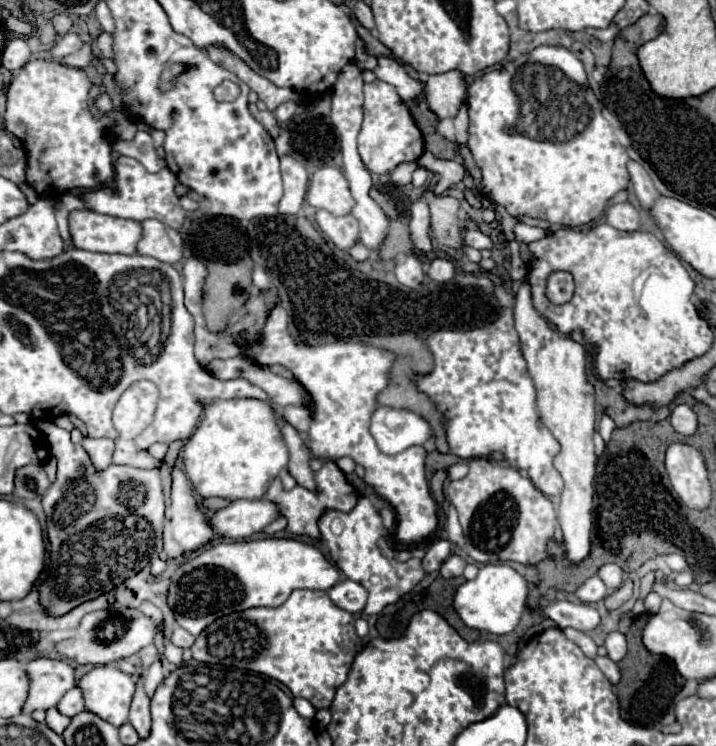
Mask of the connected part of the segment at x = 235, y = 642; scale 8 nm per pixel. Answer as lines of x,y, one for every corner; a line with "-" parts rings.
296,590
278,608
250,608
214,620
192,646
192,656
204,664
252,670
286,684
294,696
310,700
318,710
328,708
338,686
350,672
358,636
354,616
338,608
326,592

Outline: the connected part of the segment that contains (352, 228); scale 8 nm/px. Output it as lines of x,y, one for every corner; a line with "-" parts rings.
318,210
316,222
320,230
342,250
348,250
358,240
358,220
352,214
332,216
326,210

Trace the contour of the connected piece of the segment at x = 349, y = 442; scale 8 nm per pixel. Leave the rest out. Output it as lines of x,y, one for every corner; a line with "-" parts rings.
282,306
272,310
266,320
264,342
250,352
262,366
286,366
310,392
310,398
314,400
312,406
316,406
312,410
312,424
308,430
308,448
312,456
326,460
348,456
356,464
362,464
366,470
366,482
376,488
376,492
396,510
396,540
402,544
416,544
428,538
436,528
436,502
428,490
424,474
426,450
422,446
412,446
402,454
384,456
374,438
368,434
368,422
376,410
376,394
388,384
388,372
394,362
394,354
356,342
334,342
310,348
298,346
292,342
286,330
286,312

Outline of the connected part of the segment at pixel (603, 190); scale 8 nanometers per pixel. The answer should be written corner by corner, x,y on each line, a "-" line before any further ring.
540,46
532,50
522,62
504,66
500,70
488,70
482,76
478,76
470,86
468,86
468,114
470,114
470,126
468,126
468,148
472,150
472,156
476,160
476,166
482,172
482,182
480,182
480,192
490,198
494,204
500,204
506,208
510,216
532,216
540,220
548,220
552,224
562,224
568,228
584,226
596,220
604,208
606,202
620,190
628,186
628,172
626,172
626,162
628,154
624,146
620,146
614,138
614,132
606,118
602,116
600,104
594,98
594,94
588,88
588,78
584,72
582,62
566,48
556,48
556,46

